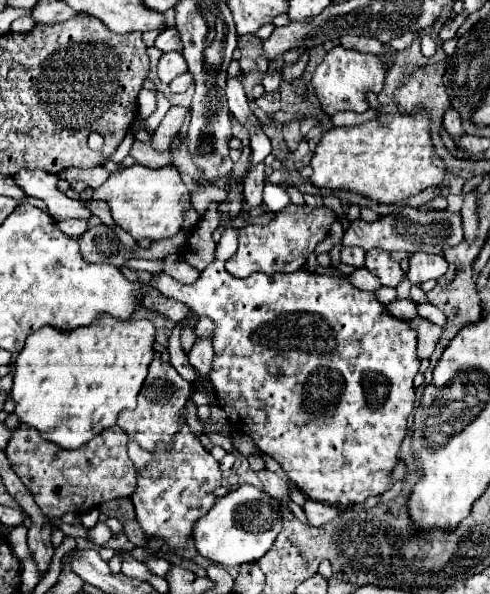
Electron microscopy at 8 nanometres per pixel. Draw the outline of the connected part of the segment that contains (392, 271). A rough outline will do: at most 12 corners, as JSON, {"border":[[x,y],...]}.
{"border":[[367,253],[365,267],[381,285],[397,287],[405,273],[389,253]]}

